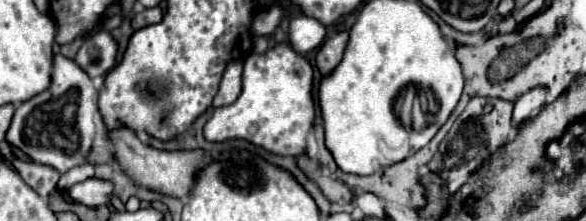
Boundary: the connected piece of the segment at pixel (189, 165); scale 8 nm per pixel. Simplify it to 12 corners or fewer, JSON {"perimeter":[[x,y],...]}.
{"perimeter":[[107,130],[115,164],[133,184],[183,200],[211,158]]}

